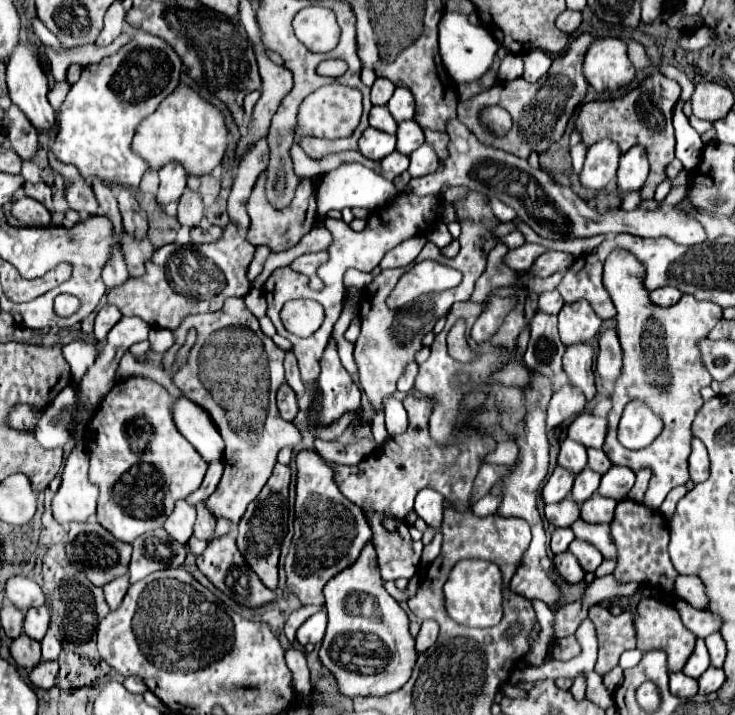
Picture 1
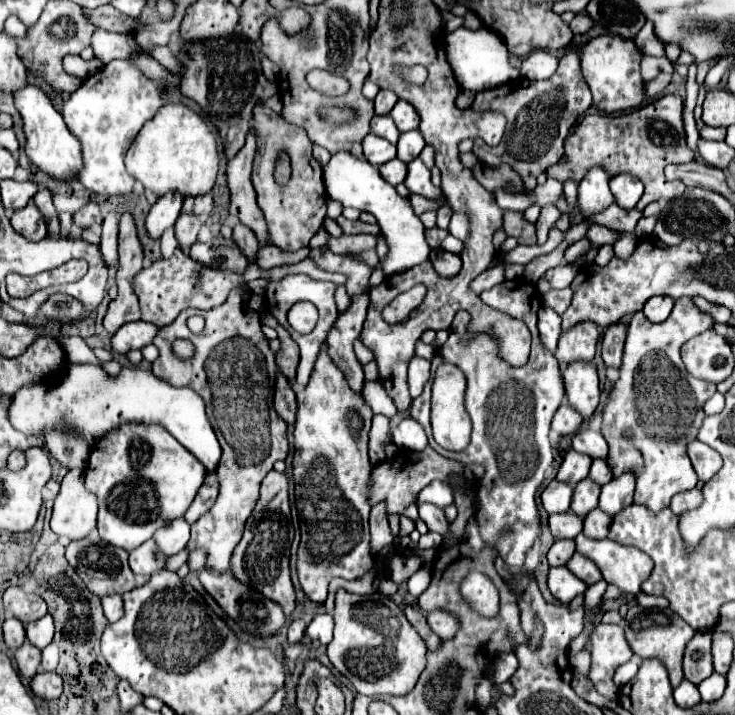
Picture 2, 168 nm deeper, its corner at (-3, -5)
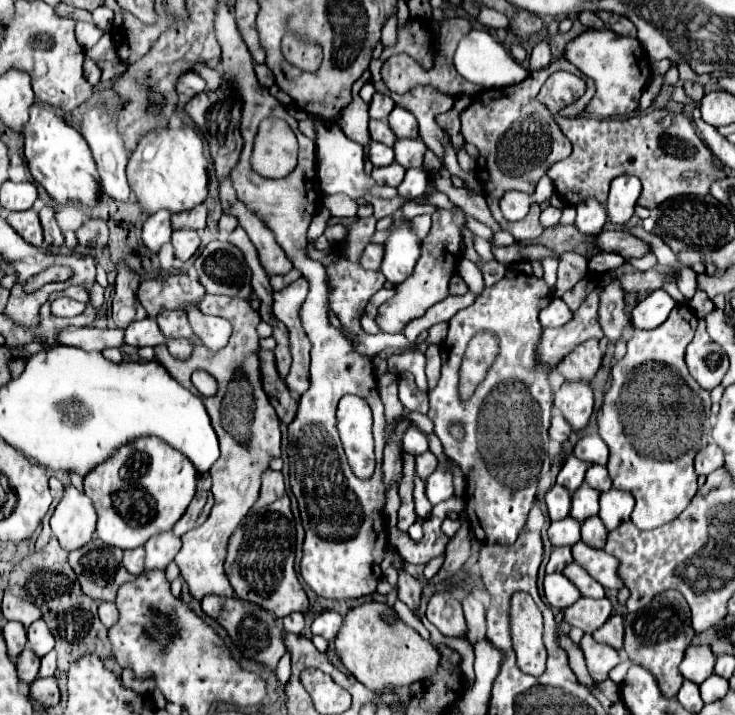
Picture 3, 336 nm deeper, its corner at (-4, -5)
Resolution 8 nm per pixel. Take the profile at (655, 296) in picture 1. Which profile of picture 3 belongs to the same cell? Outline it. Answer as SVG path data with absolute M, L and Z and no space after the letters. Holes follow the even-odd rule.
M656 290L654 294L648 294L642 302L638 302L632 310L632 326L640 330L652 330L668 318L674 306L676 302L664 290Z

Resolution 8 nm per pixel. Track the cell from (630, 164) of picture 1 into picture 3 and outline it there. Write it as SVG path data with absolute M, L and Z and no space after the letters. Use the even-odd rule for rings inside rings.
M618 176L610 184L610 194L606 200L608 218L614 224L626 224L634 216L636 200L642 192L642 184L636 176Z

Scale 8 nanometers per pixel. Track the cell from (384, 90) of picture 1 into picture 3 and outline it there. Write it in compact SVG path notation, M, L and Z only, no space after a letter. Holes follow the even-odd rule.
M376 92L374 98L372 98L372 102L370 102L370 118L382 118L382 120L386 120L388 114L394 110L394 106L396 104L392 102L390 96Z

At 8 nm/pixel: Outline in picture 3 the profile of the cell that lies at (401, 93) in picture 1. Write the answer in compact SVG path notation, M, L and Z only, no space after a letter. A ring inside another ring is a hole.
M396 106L390 112L388 120L390 120L390 128L398 138L418 138L418 122L406 108Z

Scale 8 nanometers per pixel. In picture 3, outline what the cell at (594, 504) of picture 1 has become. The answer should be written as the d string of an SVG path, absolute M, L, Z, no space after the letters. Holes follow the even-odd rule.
M592 516L582 524L582 540L586 544L596 546L596 548L604 548L606 536L608 536L608 530L606 530L604 522L600 520L600 516Z

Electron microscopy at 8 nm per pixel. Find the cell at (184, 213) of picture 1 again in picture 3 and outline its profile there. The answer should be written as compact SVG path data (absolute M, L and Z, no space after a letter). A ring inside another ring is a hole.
M190 228L174 230L174 234L172 234L172 246L174 246L176 258L188 260L188 258L192 258L194 252L198 250L198 246L200 246L200 236L198 236L196 230L190 230Z

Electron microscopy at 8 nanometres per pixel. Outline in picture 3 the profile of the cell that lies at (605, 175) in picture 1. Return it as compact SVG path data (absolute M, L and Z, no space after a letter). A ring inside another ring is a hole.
M590 196L584 202L578 202L576 210L578 210L578 216L574 222L576 228L586 236L598 236L602 232L602 226L606 224L606 218L608 218L606 206L598 198Z

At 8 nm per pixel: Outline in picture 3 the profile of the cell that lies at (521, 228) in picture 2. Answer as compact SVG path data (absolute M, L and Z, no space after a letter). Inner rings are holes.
M560 58L560 60L552 62L546 70L540 70L538 74L530 74L520 84L480 92L474 98L474 102L460 116L464 142L474 144L480 152L480 158L478 158L478 164L476 164L476 178L486 190L486 202L492 210L492 216L502 226L502 230L508 230L516 238L516 242L536 240L544 232L544 226L538 220L540 218L540 206L534 202L524 220L510 222L504 216L500 216L500 206L498 206L500 198L510 190L520 190L520 192L534 194L536 182L548 172L548 168L552 164L564 160L572 152L572 144L562 134L560 126L554 122L552 112L536 98L542 84L546 82L546 78L556 70L566 70L566 72L578 74L586 82L586 92L576 102L562 108L558 114L568 116L568 118L582 114L584 108L588 106L588 102L594 96L594 82L590 78L586 78L580 70L574 70L574 66L566 58Z

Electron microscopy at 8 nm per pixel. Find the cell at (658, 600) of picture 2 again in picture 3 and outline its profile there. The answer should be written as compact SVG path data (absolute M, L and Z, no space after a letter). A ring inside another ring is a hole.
M582 596L576 604L564 610L566 622L584 630L586 634L592 634L594 630L598 630L610 618L610 614L612 614L612 602L608 598L594 600L586 596Z

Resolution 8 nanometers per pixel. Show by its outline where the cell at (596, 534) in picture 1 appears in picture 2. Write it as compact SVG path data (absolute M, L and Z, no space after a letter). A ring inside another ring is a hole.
M579 534L575 544L579 554L585 554L589 560L597 562L603 580L611 586L617 586L625 594L639 594L643 580L649 578L653 570L653 560L637 548L621 546L607 538L591 540L585 534Z

